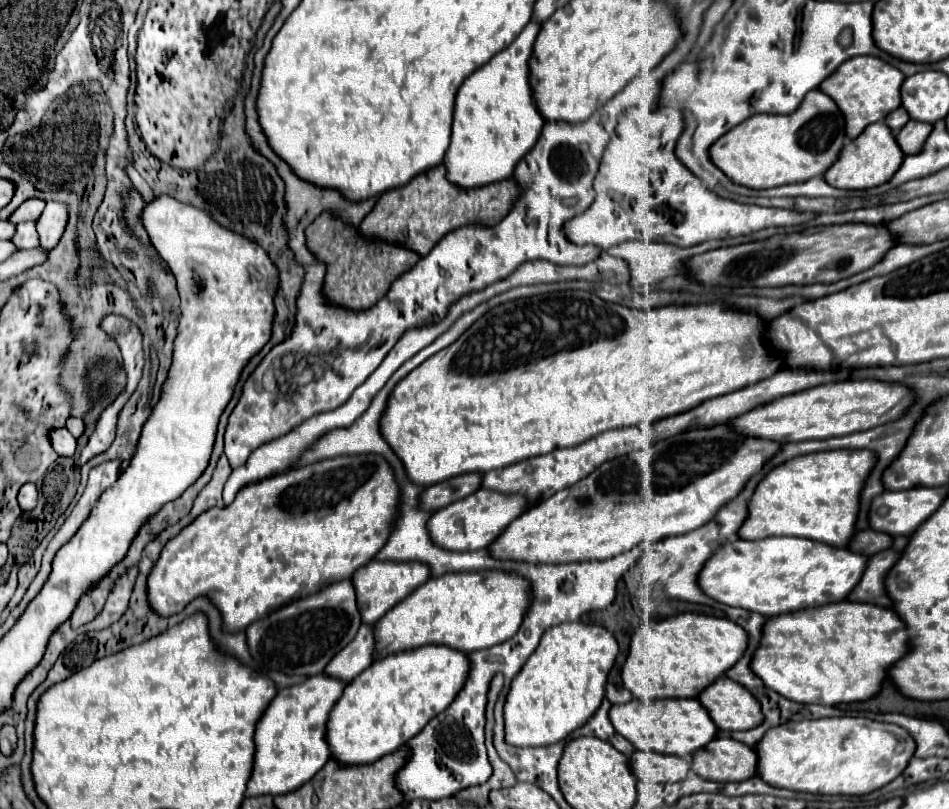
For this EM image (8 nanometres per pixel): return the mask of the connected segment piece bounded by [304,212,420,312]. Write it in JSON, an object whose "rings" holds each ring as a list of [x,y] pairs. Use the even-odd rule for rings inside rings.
{"rings":[[[328,212],[320,214],[320,218],[316,218],[304,232],[308,250],[326,266],[322,294],[330,304],[354,312],[372,308],[390,290],[392,282],[420,260],[420,256],[412,250],[382,240],[362,238],[356,228],[338,222],[338,218]]]}

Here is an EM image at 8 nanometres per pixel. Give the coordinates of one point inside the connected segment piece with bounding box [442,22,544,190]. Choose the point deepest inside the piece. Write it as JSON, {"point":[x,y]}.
{"point":[495,124]}

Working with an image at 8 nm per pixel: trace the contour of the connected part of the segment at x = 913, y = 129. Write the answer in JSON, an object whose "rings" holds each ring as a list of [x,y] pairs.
{"rings":[[[910,120],[898,134],[896,134],[896,142],[900,146],[900,150],[904,154],[918,154],[928,138],[928,134],[932,132],[932,124],[926,122],[916,122]]]}

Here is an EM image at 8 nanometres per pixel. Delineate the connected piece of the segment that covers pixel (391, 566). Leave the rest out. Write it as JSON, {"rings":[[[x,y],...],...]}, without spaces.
{"rings":[[[368,562],[360,570],[352,574],[352,586],[356,590],[356,604],[360,610],[360,618],[364,624],[374,624],[380,620],[390,608],[394,608],[400,600],[408,596],[408,592],[416,590],[420,584],[428,580],[428,566],[416,566],[416,562]]]}

